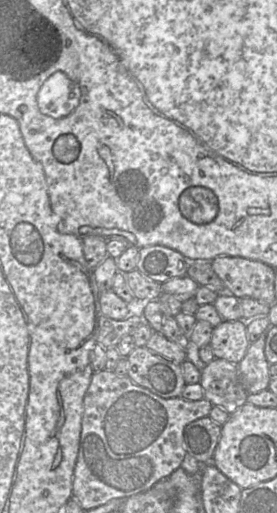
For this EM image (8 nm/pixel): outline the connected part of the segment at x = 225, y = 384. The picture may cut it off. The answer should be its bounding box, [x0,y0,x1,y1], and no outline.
[200,358,248,414]

